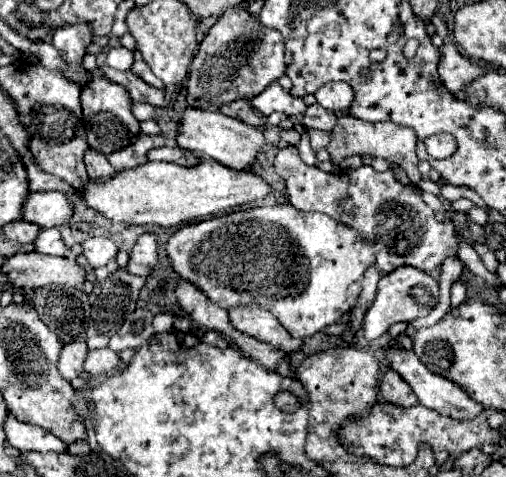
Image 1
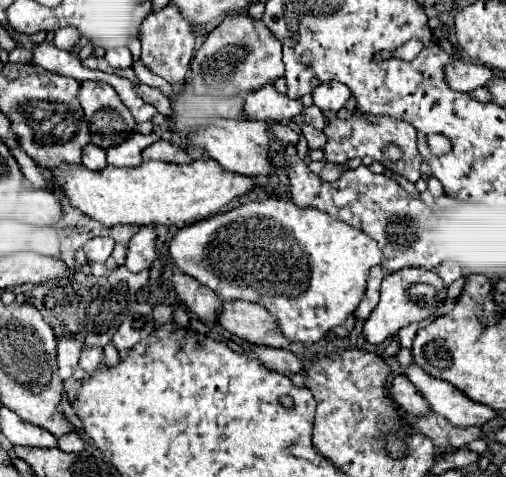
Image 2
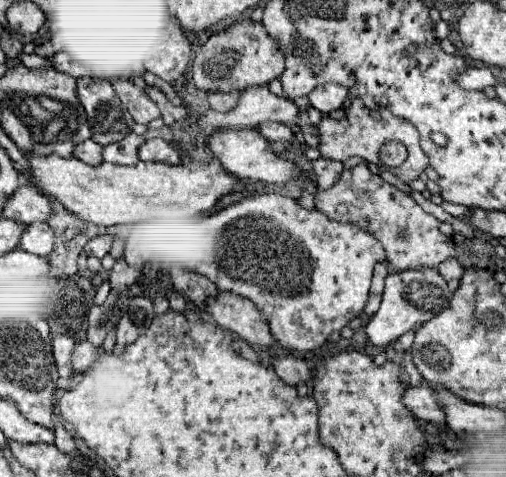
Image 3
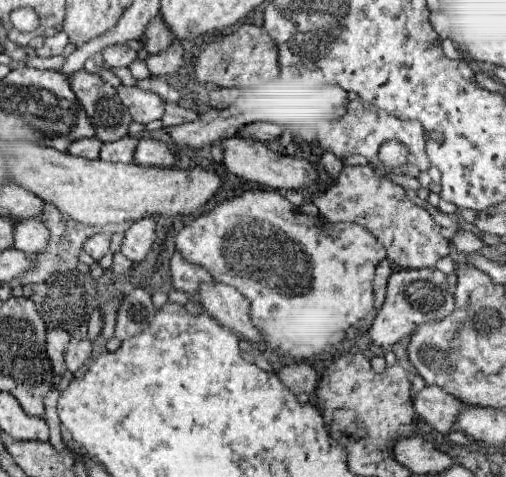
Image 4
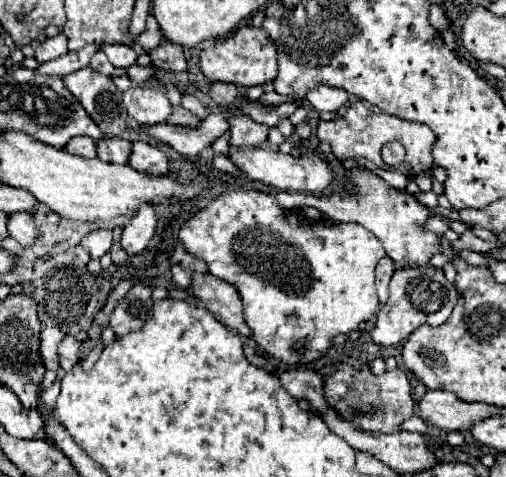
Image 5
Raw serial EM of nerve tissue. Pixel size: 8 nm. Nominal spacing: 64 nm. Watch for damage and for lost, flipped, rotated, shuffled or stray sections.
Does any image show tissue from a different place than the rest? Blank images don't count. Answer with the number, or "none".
none

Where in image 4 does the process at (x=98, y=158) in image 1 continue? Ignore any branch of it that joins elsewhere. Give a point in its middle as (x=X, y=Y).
(x=90, y=148)

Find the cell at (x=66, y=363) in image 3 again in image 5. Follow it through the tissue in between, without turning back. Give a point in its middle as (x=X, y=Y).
(x=50, y=338)

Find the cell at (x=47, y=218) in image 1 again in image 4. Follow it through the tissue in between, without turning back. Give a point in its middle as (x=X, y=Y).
(x=13, y=201)

